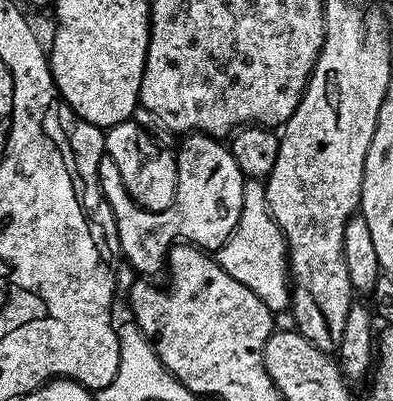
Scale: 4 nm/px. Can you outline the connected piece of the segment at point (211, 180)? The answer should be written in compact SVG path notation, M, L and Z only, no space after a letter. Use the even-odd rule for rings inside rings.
M189 133L181 141L184 142L180 150L176 149L174 153L177 193L169 212L155 213L141 207L127 193L114 160L103 156L98 163L96 174L100 193L106 203L110 203L110 211L114 215L119 256L132 268L133 274L144 279L156 279L160 272L165 272L168 250L177 238L205 251L222 248L234 227L238 227L238 219L242 215L242 191L246 178L238 163L234 163L231 148L223 140L204 133ZM176 233L180 237L176 237Z

